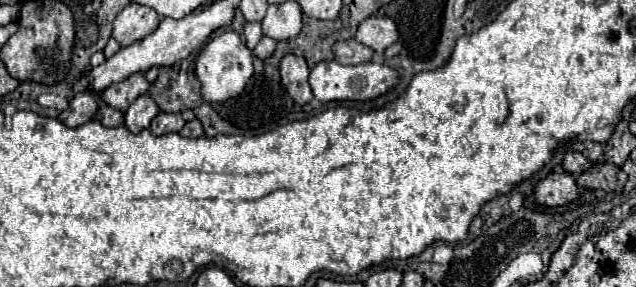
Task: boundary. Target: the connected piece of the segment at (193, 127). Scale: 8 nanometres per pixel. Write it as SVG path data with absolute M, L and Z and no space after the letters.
M195 118L195 120L187 122L187 124L181 128L179 134L185 136L185 138L201 138L201 136L203 136L203 126L201 126L201 122Z

